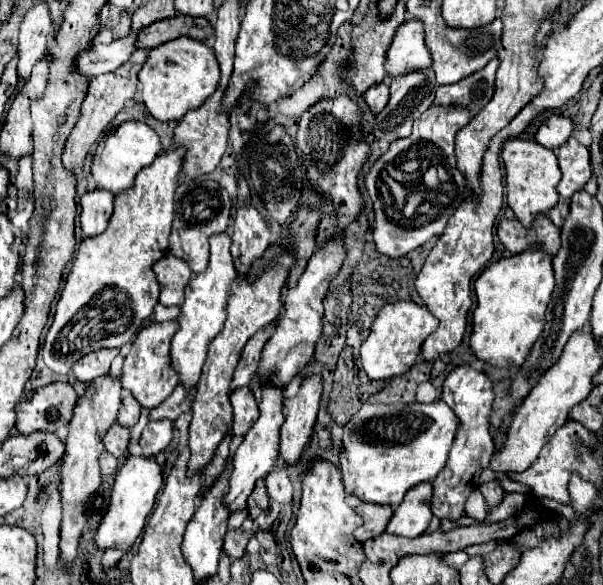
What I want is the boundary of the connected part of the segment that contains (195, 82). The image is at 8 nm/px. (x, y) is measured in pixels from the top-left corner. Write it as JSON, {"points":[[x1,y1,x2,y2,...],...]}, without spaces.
{"points":[[179,36,167,44,149,50,147,62,139,72,141,96,151,112,161,122,181,120,189,110,197,110,219,84,219,62,209,46,187,36]]}

